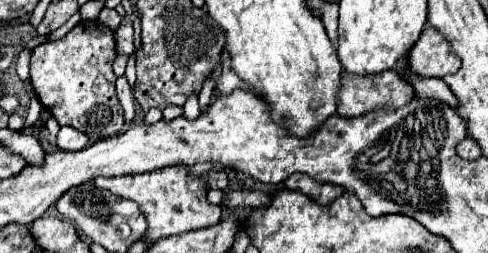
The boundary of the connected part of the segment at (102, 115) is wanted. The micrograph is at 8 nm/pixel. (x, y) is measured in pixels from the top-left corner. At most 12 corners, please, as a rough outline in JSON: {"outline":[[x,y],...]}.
{"outline":[[99,22],[31,54],[31,84],[91,142],[125,124]]}

